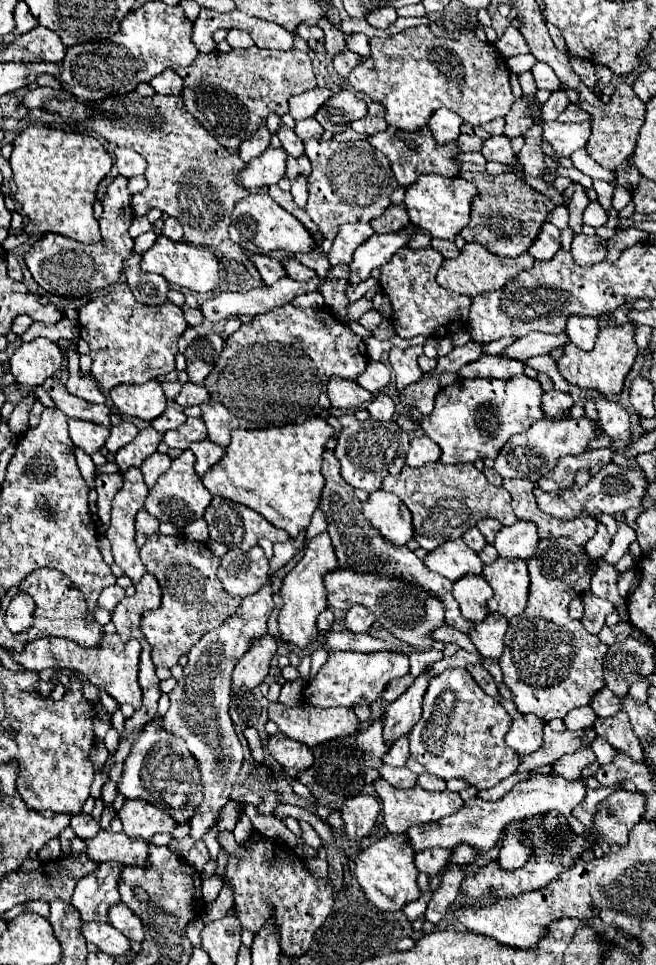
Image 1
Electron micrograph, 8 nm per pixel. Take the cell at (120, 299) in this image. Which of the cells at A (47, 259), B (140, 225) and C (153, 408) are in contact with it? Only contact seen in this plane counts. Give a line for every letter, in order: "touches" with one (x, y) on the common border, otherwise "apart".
A: touches (109, 288)
B: apart
C: touches (130, 383)

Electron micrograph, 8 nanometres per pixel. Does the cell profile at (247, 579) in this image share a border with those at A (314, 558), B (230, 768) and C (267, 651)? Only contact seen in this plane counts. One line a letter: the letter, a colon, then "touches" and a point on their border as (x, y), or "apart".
A: apart
B: touches (262, 583)
C: apart

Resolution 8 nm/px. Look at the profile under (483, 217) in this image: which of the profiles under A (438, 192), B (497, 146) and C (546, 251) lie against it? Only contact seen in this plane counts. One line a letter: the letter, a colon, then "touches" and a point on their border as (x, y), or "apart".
A: touches (472, 201)
B: touches (517, 175)
C: touches (536, 235)

